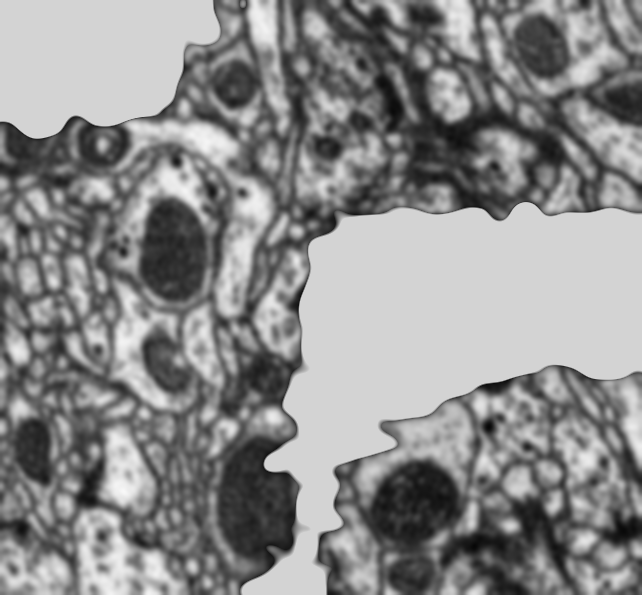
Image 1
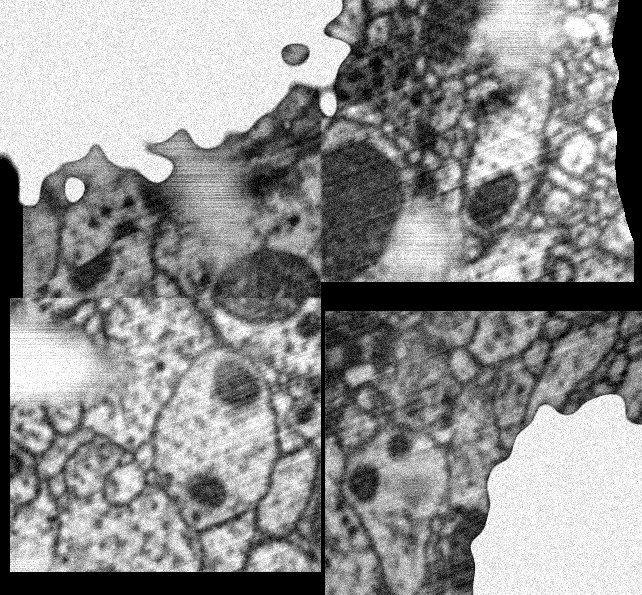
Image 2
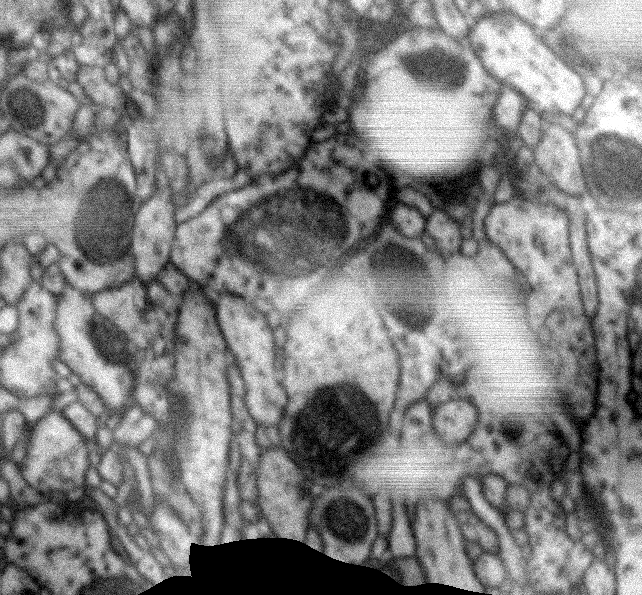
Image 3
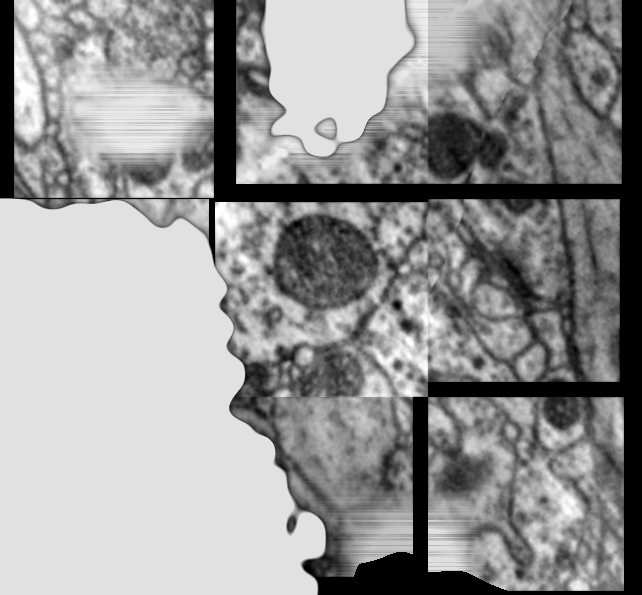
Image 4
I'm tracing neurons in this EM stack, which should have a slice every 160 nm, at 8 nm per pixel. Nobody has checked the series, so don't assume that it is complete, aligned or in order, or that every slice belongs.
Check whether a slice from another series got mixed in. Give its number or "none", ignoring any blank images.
none

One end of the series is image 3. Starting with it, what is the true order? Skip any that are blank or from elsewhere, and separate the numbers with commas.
3, 1, 2, 4

